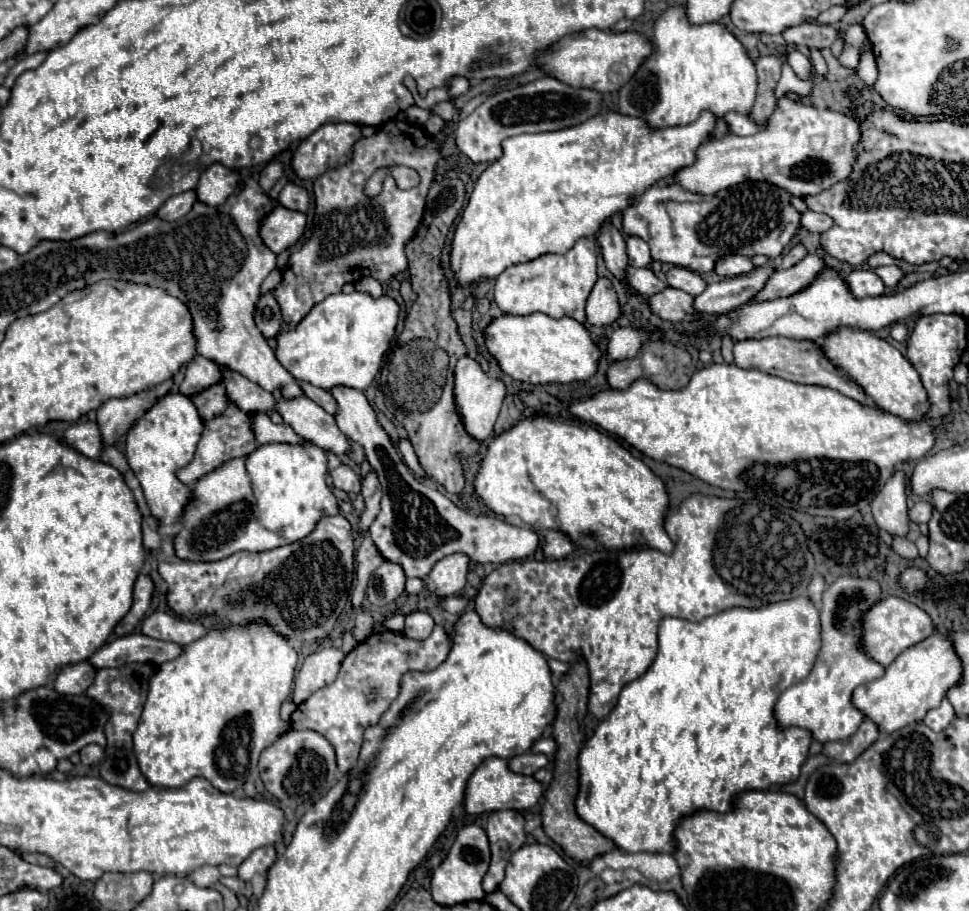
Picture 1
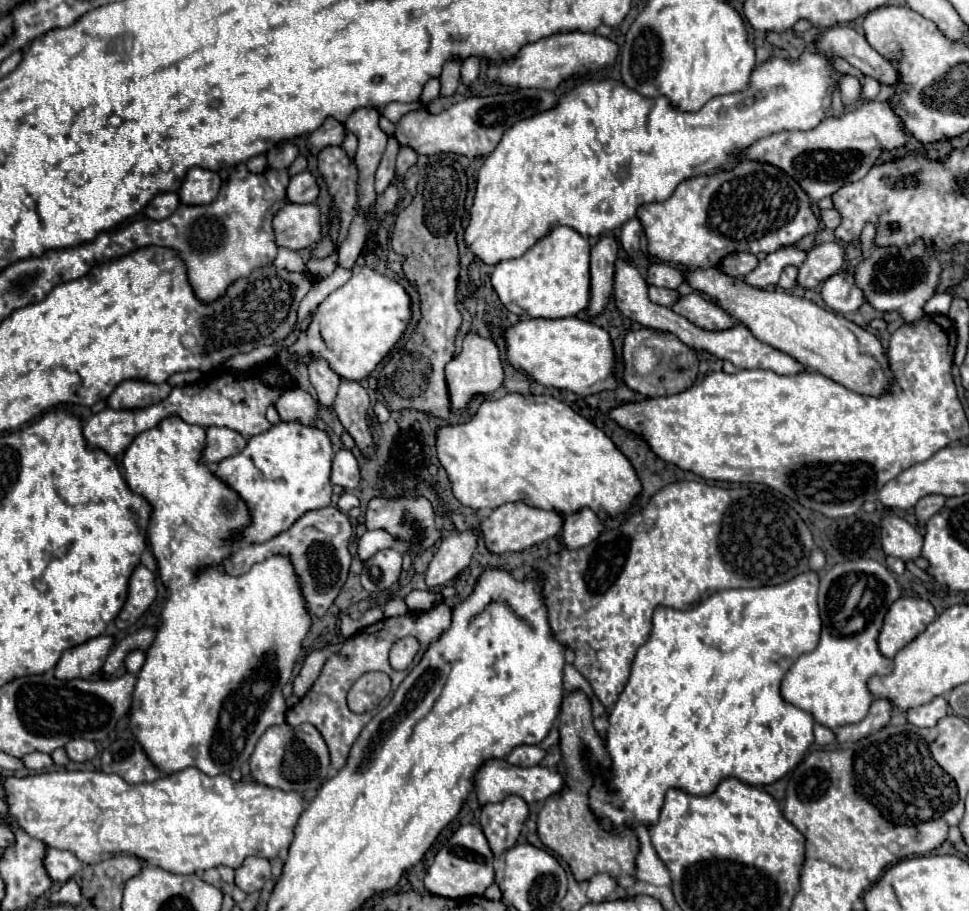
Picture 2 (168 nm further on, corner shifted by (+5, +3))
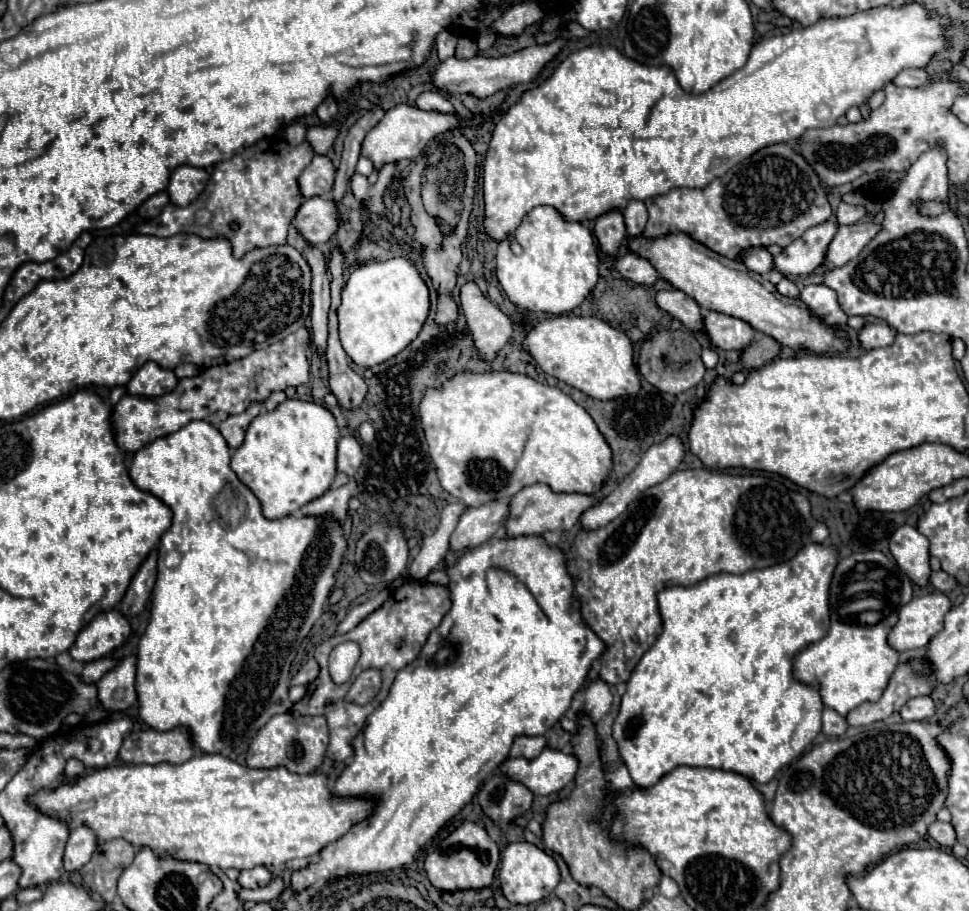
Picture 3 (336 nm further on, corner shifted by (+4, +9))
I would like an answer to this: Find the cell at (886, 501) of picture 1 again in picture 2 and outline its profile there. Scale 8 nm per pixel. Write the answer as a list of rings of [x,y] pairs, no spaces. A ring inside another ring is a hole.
[[[897,516],[883,518],[881,524],[881,538],[883,538],[883,550],[887,556],[901,558],[903,562],[913,562],[921,556],[923,536],[917,534],[917,530]]]

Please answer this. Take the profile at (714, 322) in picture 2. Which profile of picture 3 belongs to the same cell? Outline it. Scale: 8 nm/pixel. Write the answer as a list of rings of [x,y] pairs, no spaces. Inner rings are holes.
[[[714,310],[704,314],[704,330],[710,342],[722,350],[742,350],[756,338],[756,332],[750,324]]]

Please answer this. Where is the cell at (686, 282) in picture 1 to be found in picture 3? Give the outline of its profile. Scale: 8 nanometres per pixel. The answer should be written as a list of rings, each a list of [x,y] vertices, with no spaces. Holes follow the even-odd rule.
[[[630,252],[624,258],[616,258],[610,266],[612,276],[614,278],[626,278],[638,284],[656,284],[662,276],[658,274],[658,270],[652,266],[650,260]]]

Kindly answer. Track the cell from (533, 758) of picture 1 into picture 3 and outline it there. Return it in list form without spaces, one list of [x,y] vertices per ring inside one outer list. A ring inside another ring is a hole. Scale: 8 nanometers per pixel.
[[[518,736],[510,748],[510,758],[536,758],[544,748],[544,736]]]

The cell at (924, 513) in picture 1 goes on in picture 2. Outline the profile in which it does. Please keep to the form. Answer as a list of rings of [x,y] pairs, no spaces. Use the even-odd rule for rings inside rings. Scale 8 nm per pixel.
[[[925,496],[917,502],[915,506],[915,514],[917,514],[917,520],[919,520],[919,526],[925,526],[929,516],[933,516],[935,512],[939,512],[945,504],[947,496]]]

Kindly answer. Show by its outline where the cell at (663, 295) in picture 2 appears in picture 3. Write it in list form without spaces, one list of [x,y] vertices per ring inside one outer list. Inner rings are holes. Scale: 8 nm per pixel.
[[[664,288],[656,294],[656,304],[686,324],[690,330],[702,330],[702,308],[698,302],[676,288]]]

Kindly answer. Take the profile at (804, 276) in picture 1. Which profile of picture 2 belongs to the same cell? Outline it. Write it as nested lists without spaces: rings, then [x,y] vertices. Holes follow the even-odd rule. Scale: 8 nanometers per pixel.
[[[825,242],[807,252],[805,264],[799,268],[797,282],[801,288],[815,288],[843,268],[845,246],[837,242]]]

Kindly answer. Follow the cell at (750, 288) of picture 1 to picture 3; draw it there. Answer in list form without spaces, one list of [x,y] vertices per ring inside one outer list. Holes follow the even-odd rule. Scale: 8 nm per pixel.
[[[824,222],[806,230],[790,246],[774,256],[774,270],[784,276],[806,276],[824,262],[824,252],[836,234],[836,222]]]

